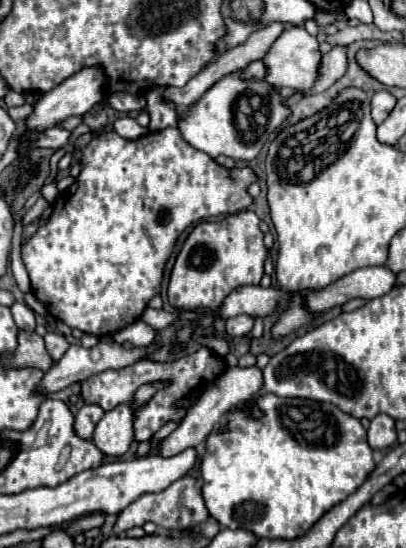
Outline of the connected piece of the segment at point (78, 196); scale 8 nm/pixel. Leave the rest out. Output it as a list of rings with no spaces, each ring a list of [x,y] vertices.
[[[165,128],[161,132],[147,132],[145,136],[137,138],[137,140],[125,140],[121,138],[117,132],[109,132],[109,134],[101,134],[97,136],[95,140],[91,140],[85,148],[83,148],[83,170],[81,174],[77,176],[77,180],[57,196],[55,204],[53,204],[53,214],[51,218],[47,220],[45,226],[41,226],[35,236],[21,248],[21,254],[23,254],[23,262],[25,262],[25,268],[29,272],[29,278],[31,278],[31,292],[35,294],[35,298],[39,302],[45,304],[47,312],[51,316],[55,316],[57,320],[65,322],[69,328],[79,328],[81,332],[87,332],[87,334],[95,334],[95,336],[111,336],[115,334],[117,330],[133,324],[135,320],[139,320],[139,316],[143,314],[147,302],[159,294],[161,290],[161,280],[163,280],[163,266],[175,246],[175,240],[179,238],[179,234],[191,226],[193,222],[201,222],[201,220],[207,220],[207,218],[213,218],[213,216],[221,216],[221,214],[235,214],[239,210],[245,210],[253,198],[247,194],[247,186],[253,184],[257,180],[255,172],[251,168],[233,168],[233,178],[231,178],[231,170],[219,166],[213,158],[209,158],[205,152],[199,152],[195,148],[191,148],[181,132],[177,128]]]

